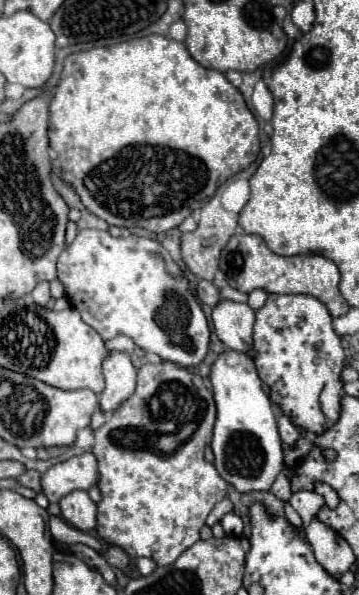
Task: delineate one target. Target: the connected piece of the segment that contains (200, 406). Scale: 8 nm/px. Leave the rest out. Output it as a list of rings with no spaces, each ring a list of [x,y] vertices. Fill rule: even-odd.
[[[173,362],[145,364],[137,370],[135,394],[95,432],[93,454],[99,462],[99,490],[103,496],[97,504],[97,534],[105,542],[121,546],[131,558],[147,556],[159,566],[169,566],[199,540],[199,530],[207,514],[227,496],[227,482],[203,458],[203,448],[213,436],[213,424],[213,394],[197,372],[189,372],[189,368]]]

